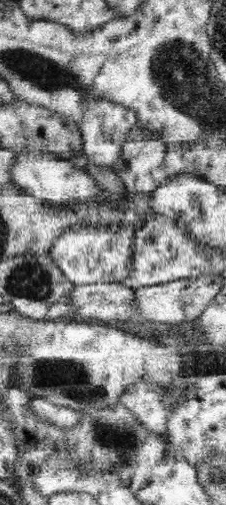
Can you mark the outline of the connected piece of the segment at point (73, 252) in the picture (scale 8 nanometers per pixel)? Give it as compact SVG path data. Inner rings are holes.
M131 224L114 228L77 226L55 239L48 253L74 285L118 282L129 274L135 232Z

